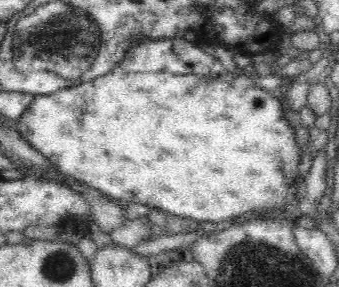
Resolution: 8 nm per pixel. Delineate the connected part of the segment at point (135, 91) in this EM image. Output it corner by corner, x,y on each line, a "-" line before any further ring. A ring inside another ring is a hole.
117,65
109,73
97,79
91,79
91,83
83,82
78,86
63,88
49,95
34,95
31,103
25,107
25,111
18,119
18,132
31,148
37,150
39,154
43,154
43,157
47,158
47,162
51,162
51,166
55,166
55,170
108,195
110,199
114,198
125,205
147,205
150,209
163,211
169,216
192,219
199,223
207,221
219,223
237,219
237,217
243,217
245,213
261,211
261,209
267,209
263,215
269,215
269,211
271,214
281,213
285,209
285,204
292,202
291,195
295,195
297,189
303,189
303,183
301,185
299,182
295,183
300,146
295,140
295,130
285,120
285,112
285,106
279,95
255,86
245,85
242,82
227,84
218,79
197,75
176,76
169,72
127,73
121,71

